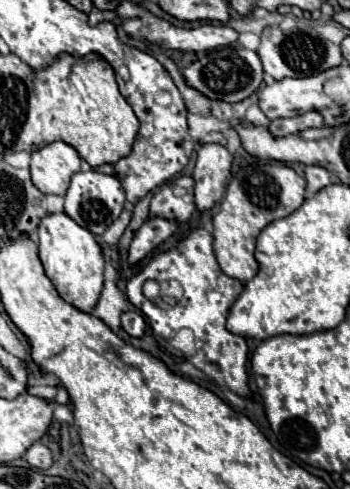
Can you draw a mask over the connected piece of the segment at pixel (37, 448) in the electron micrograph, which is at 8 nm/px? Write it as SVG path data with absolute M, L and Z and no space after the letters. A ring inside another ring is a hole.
M33 442L33 444L29 446L29 450L25 452L25 460L27 460L33 468L45 470L45 468L49 468L49 466L53 464L53 454L51 454L51 450L49 450L45 444Z

